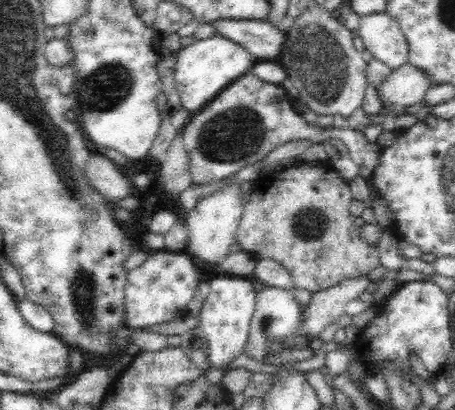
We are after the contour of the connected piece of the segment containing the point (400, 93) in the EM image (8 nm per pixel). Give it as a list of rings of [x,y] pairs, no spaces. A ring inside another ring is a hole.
[[[408,63],[390,73],[386,82],[380,86],[378,96],[381,102],[402,104],[405,108],[418,102],[422,103],[426,92],[433,85],[426,71]]]

